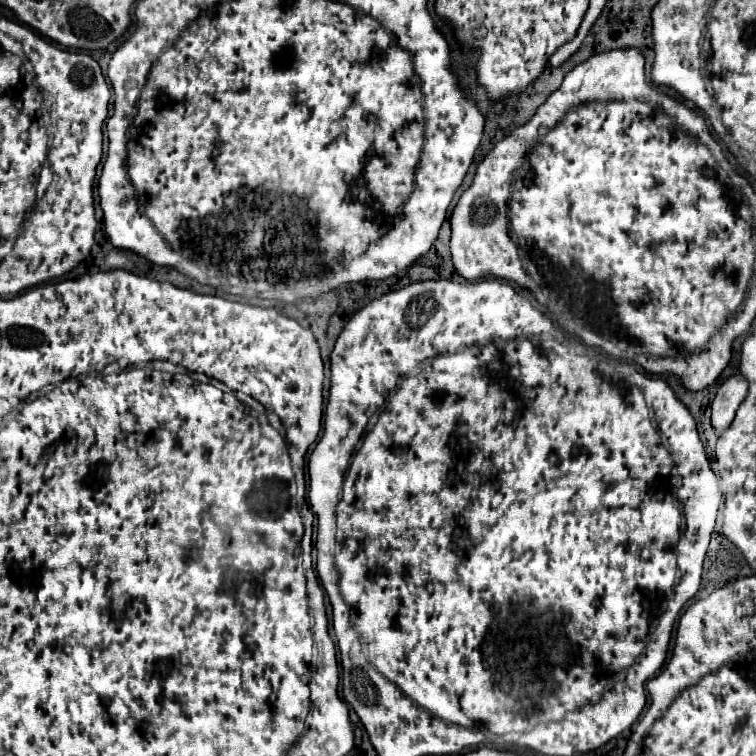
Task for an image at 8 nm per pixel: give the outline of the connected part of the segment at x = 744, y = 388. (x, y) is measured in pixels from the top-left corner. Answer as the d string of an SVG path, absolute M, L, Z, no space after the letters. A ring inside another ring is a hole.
M740 372L722 382L712 402L712 426L716 428L718 434L722 434L730 426L738 406L746 398L746 392L748 392L748 384L746 378L740 376Z

